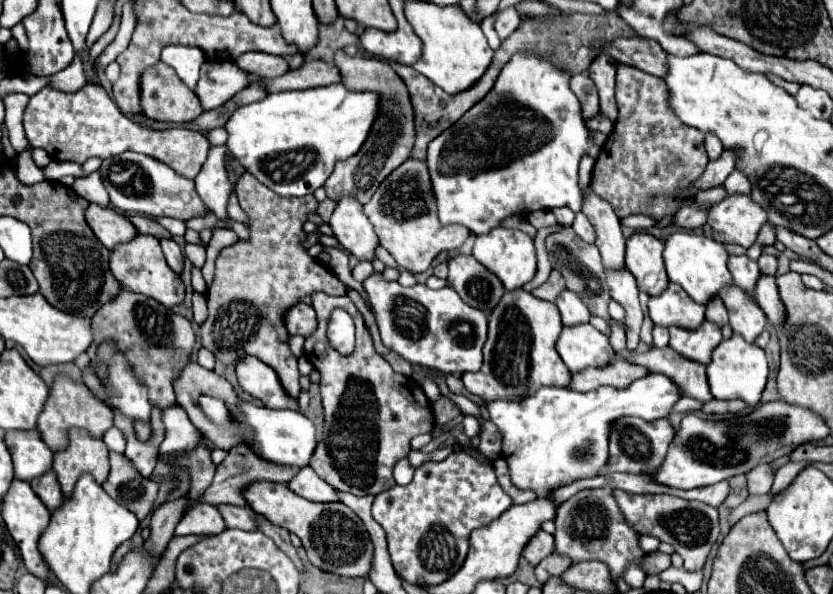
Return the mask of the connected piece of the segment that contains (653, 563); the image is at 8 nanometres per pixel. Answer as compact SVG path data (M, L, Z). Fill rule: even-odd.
M661 551L649 553L649 555L645 557L645 561L643 561L643 569L645 569L647 575L651 575L651 573L661 573L661 571L667 569L669 565L671 565L671 555L661 553Z

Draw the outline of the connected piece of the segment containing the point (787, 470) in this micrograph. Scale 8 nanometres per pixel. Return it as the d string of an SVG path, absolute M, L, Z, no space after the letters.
M787 463L787 465L783 465L777 473L775 473L775 481L773 481L773 485L771 485L771 493L777 493L777 491L783 491L791 481L793 481L793 477L803 469L803 467L807 467L809 463Z

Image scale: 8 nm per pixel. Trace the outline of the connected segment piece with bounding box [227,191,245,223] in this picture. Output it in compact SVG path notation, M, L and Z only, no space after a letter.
M231 191L231 195L229 195L227 213L229 213L229 217L235 219L235 221L241 221L241 223L245 221L245 213L241 211L241 207L239 207L239 203L237 203L237 195L235 195L235 191Z

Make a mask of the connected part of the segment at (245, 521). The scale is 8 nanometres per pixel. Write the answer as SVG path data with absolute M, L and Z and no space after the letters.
M217 505L217 509L219 509L219 513L223 513L223 521L227 527L235 527L235 529L243 529L243 531L257 529L251 509L235 507L235 505Z

